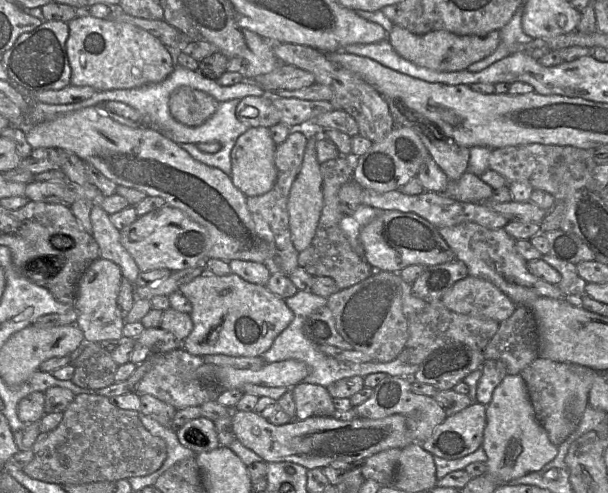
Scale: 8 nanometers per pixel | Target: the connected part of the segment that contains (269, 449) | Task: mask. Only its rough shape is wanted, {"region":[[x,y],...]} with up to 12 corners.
{"region":[[233,410],[236,440],[263,462],[307,470],[414,443],[400,414],[274,425]]}

